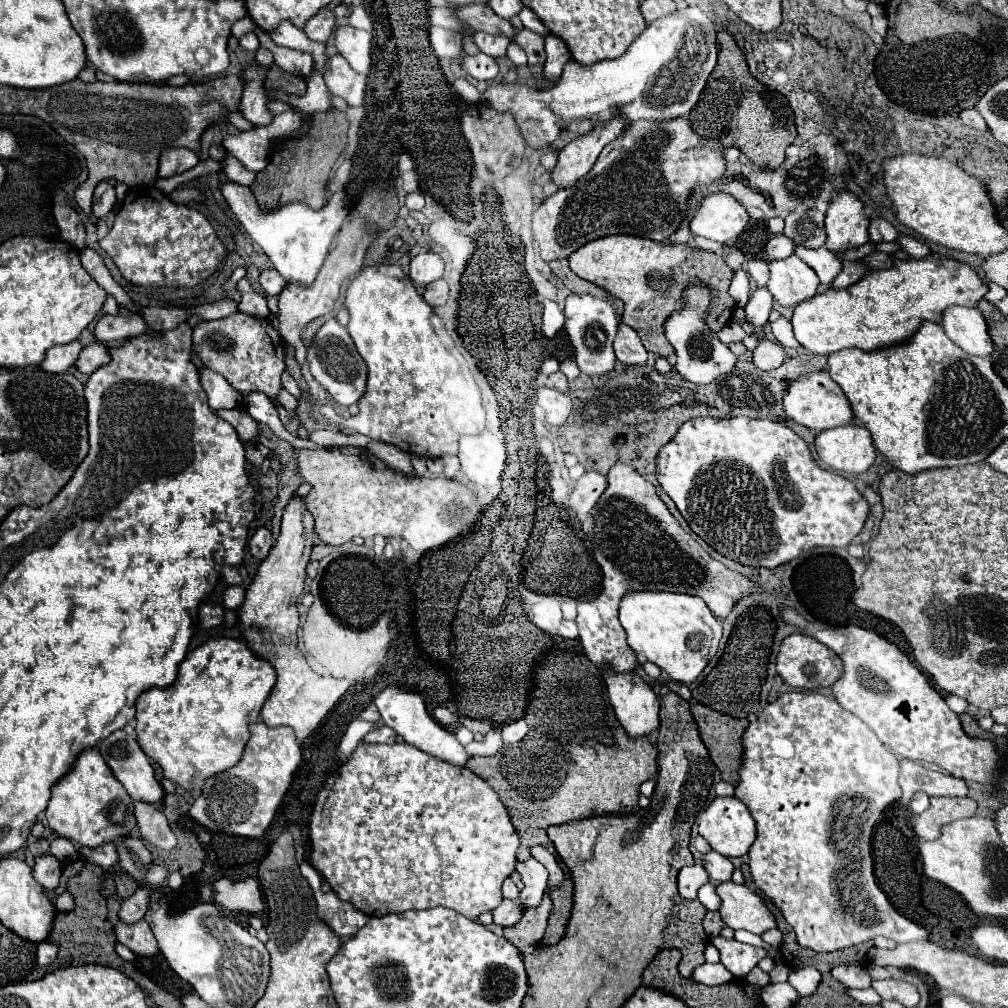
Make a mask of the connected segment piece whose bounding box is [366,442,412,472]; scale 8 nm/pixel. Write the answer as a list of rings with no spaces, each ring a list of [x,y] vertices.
[[[376,442],[376,446],[366,446],[366,450],[370,450],[376,458],[380,458],[380,460],[382,460],[384,464],[388,464],[392,470],[398,470],[398,472],[412,472],[410,454],[402,452],[400,448],[392,446],[392,444]]]

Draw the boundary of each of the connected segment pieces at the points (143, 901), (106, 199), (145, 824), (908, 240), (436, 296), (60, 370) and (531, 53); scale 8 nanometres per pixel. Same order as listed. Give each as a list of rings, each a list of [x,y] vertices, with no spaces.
[[[138,888],[128,900],[122,902],[122,908],[118,912],[118,918],[126,924],[136,924],[144,918],[146,910],[148,910],[148,898],[150,898],[150,890],[146,888]]]
[[[96,188],[94,190],[94,202],[92,202],[92,212],[96,218],[102,218],[106,216],[112,206],[116,202],[116,196],[114,196],[114,188]]]
[[[134,804],[134,816],[140,836],[162,850],[176,848],[176,836],[168,826],[166,816],[152,804]]]
[[[900,234],[900,236],[896,238],[896,242],[900,244],[900,250],[904,250],[904,252],[906,252],[908,256],[912,256],[912,258],[924,258],[924,256],[930,252],[926,244],[918,242],[918,240],[912,238],[912,236]]]
[[[436,280],[436,282],[428,284],[424,290],[424,300],[430,306],[444,306],[448,302],[448,296],[450,296],[450,290],[444,280]]]
[[[70,342],[66,346],[54,346],[46,352],[46,358],[42,360],[40,368],[44,372],[52,372],[52,374],[64,374],[72,368],[72,364],[76,362],[78,354],[80,354],[82,346],[78,342]]]
[[[522,30],[514,42],[526,52],[528,56],[528,65],[541,65],[545,62],[546,54],[544,50],[544,37],[530,32],[530,30]]]

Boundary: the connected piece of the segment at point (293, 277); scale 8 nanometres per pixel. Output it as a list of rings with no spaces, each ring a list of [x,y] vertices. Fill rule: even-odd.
[[[222,182],[220,186],[222,196],[230,204],[232,212],[244,226],[244,230],[250,234],[250,238],[264,250],[264,254],[272,260],[274,270],[286,280],[286,284],[300,284],[300,286],[312,286],[320,266],[324,264],[324,258],[328,254],[328,248],[332,244],[332,236],[342,226],[350,204],[344,200],[338,200],[338,192],[328,200],[328,204],[322,210],[312,210],[302,202],[292,202],[284,208],[262,212],[258,208],[258,202],[254,200],[254,194],[250,188],[234,184],[234,182]]]

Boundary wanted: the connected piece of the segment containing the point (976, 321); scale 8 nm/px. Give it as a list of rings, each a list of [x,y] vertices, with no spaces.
[[[950,306],[944,312],[942,328],[946,336],[970,356],[990,356],[994,352],[994,342],[978,308]]]

